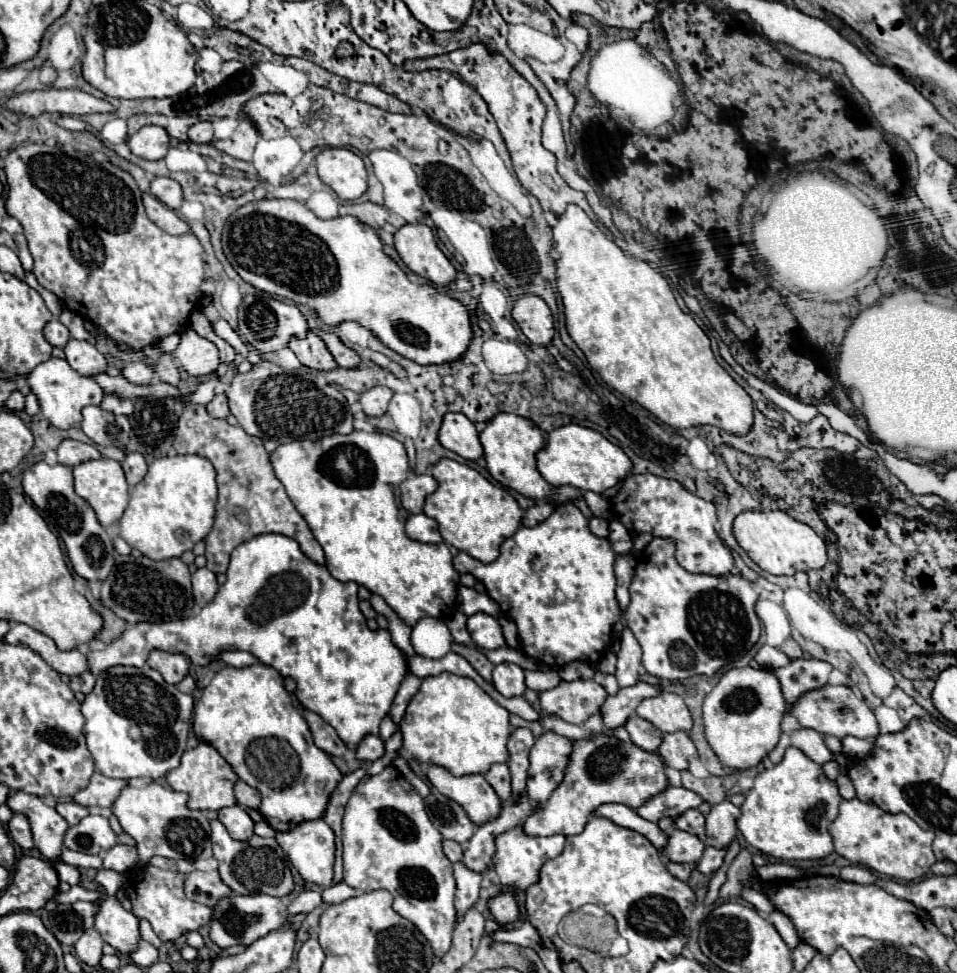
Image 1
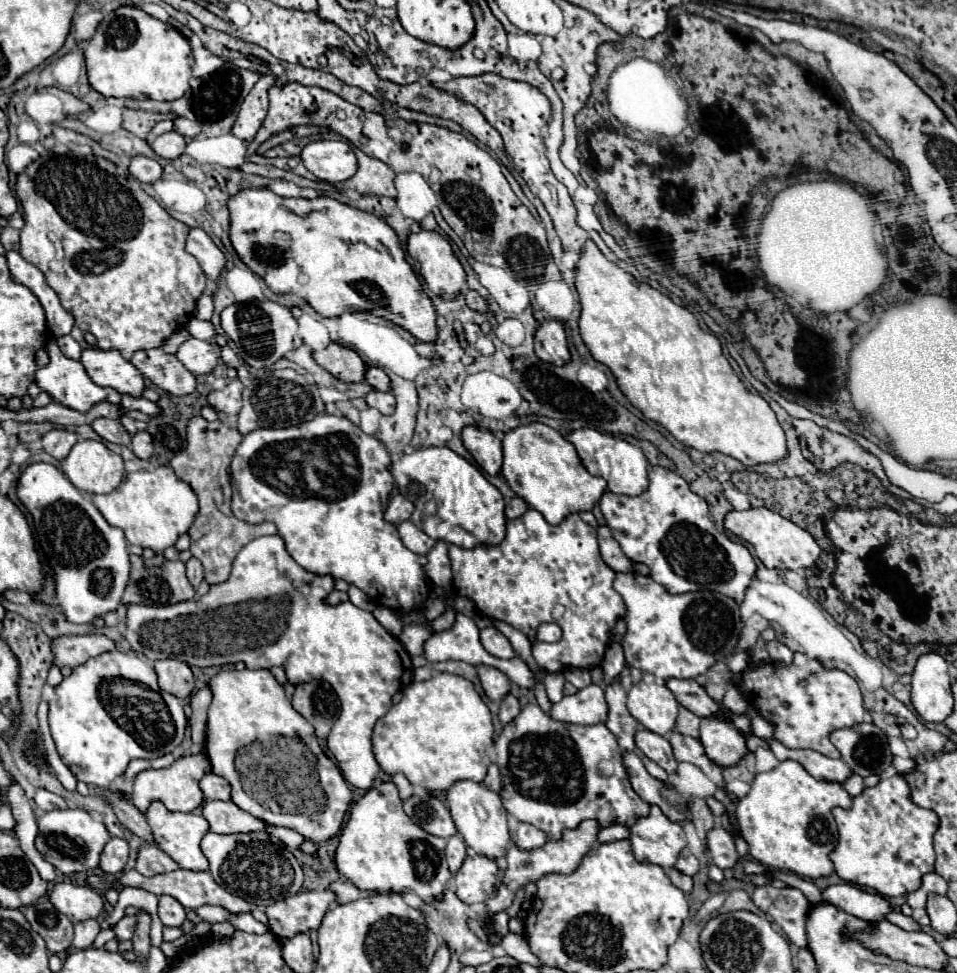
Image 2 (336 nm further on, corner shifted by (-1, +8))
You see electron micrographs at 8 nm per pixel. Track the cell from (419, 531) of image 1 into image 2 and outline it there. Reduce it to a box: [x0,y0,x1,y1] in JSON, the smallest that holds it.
[397,521,435,555]

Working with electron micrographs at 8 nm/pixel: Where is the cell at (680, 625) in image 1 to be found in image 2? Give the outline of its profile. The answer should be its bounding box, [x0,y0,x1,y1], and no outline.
[615,573,741,681]

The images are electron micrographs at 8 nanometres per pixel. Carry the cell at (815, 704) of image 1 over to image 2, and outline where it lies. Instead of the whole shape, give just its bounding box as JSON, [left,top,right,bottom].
[831,723,893,777]

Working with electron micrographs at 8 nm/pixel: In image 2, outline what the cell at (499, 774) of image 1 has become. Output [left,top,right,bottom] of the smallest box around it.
[483,765,501,793]

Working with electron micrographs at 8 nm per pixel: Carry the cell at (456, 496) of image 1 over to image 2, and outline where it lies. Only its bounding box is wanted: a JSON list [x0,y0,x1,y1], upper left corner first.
[389,447,507,549]

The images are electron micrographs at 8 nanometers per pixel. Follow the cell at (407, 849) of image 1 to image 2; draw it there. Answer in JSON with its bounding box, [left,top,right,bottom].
[335,781,453,903]

